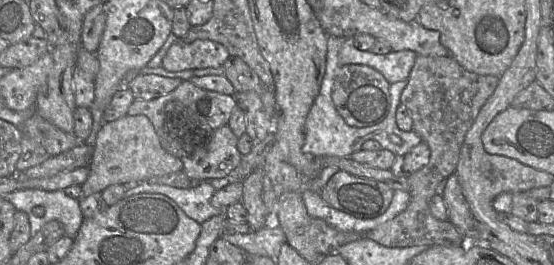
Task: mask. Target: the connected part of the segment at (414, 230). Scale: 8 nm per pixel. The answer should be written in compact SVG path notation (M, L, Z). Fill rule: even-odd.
M450 55L416 57L400 101L411 115L413 131L429 146L430 159L424 167L407 176L410 185L407 208L395 218L366 232L366 238L386 247L464 245L464 236L450 221L436 219L429 205L438 184L455 173L465 135L498 82L499 77L466 70Z

